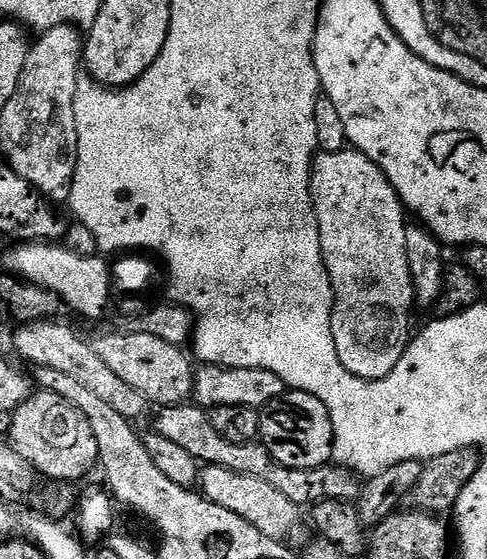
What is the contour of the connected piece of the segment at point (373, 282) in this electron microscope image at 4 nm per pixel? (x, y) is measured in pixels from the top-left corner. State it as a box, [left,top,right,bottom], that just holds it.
[311,149,413,379]

